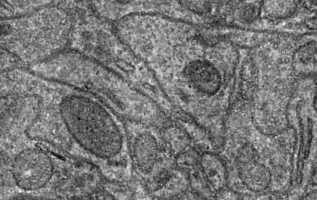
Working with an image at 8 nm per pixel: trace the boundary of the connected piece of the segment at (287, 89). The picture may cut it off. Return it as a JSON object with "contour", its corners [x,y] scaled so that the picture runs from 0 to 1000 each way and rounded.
{"contour":[[[868,170],[852,195],[789,245],[789,295],[808,340],[795,590],[804,625],[839,675],[877,670],[912,630],[905,535],[937,390],[924,345],[934,200],[937,190],[912,170]]]}

